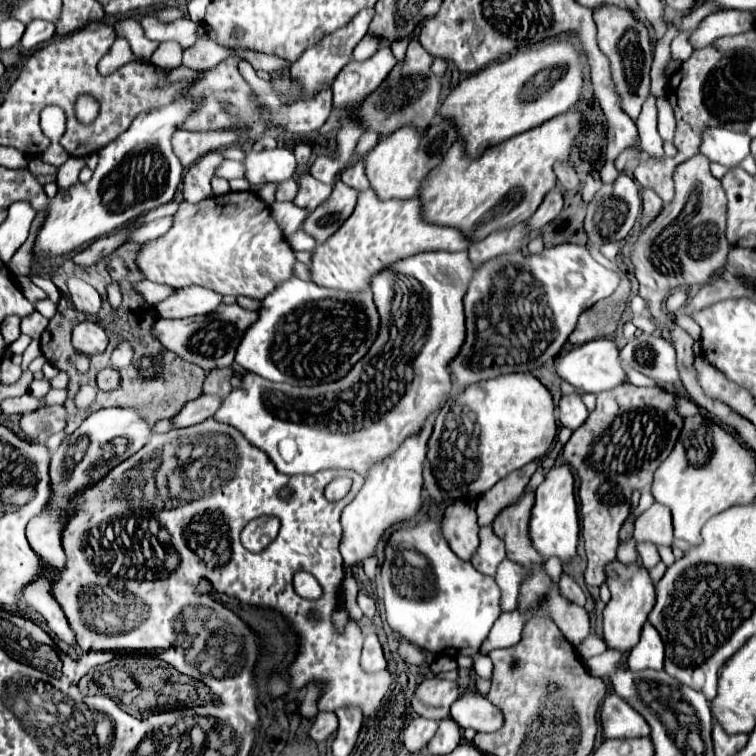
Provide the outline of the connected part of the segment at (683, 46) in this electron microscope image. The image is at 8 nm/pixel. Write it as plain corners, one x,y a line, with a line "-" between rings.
680,32
680,34
672,40
672,44
670,44
672,58
678,60
678,62
686,62
686,58
690,58
690,54
694,52
694,48
692,48
690,42
688,42
688,36
690,36
690,32

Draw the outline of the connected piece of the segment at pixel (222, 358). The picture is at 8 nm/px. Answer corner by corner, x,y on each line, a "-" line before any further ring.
222,304
218,310
214,310
210,316
192,316
182,320
156,320
152,330
154,338
166,346
166,350
178,354
178,358
200,366
204,372
210,372
214,368
226,368
234,362
236,348
250,324
254,324
258,318
256,312
244,310
238,304

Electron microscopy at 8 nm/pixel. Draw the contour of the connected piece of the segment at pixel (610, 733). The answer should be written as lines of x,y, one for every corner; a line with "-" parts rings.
616,694
606,696
602,702
600,722
604,738
642,738
650,734
646,720

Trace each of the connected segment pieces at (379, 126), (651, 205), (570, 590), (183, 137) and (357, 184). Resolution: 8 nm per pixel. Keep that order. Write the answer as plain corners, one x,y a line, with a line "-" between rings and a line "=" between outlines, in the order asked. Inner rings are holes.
412,40
412,44
408,44
406,58
392,68
382,86
378,86
374,94
370,94
366,104
358,106
362,122
366,122
364,132
376,132
380,138
384,138
390,136
390,132
394,132
396,128
400,130
402,126
426,126
426,122
432,122
438,110
442,88
440,78
430,68
432,60
434,58
420,46
418,40
=
642,188
642,200
644,200
644,210
642,210
644,222
650,222
660,212
662,200
658,198
658,194
650,192
650,188
=
562,574
562,576
560,576
560,580
558,580
558,590
560,590
560,594
562,594
566,600
584,606
586,596
584,596
582,588
574,582
574,578
570,578
568,574
=
180,130
172,138
172,148
182,168
188,168
206,152
232,146
238,136
240,136
238,130
216,130
216,132
200,132
200,134
=
356,162
354,166
346,168
342,174
340,174
340,180
346,182
346,186
352,186
354,190
362,192
362,190
368,190
370,188
370,182
364,174
364,162

